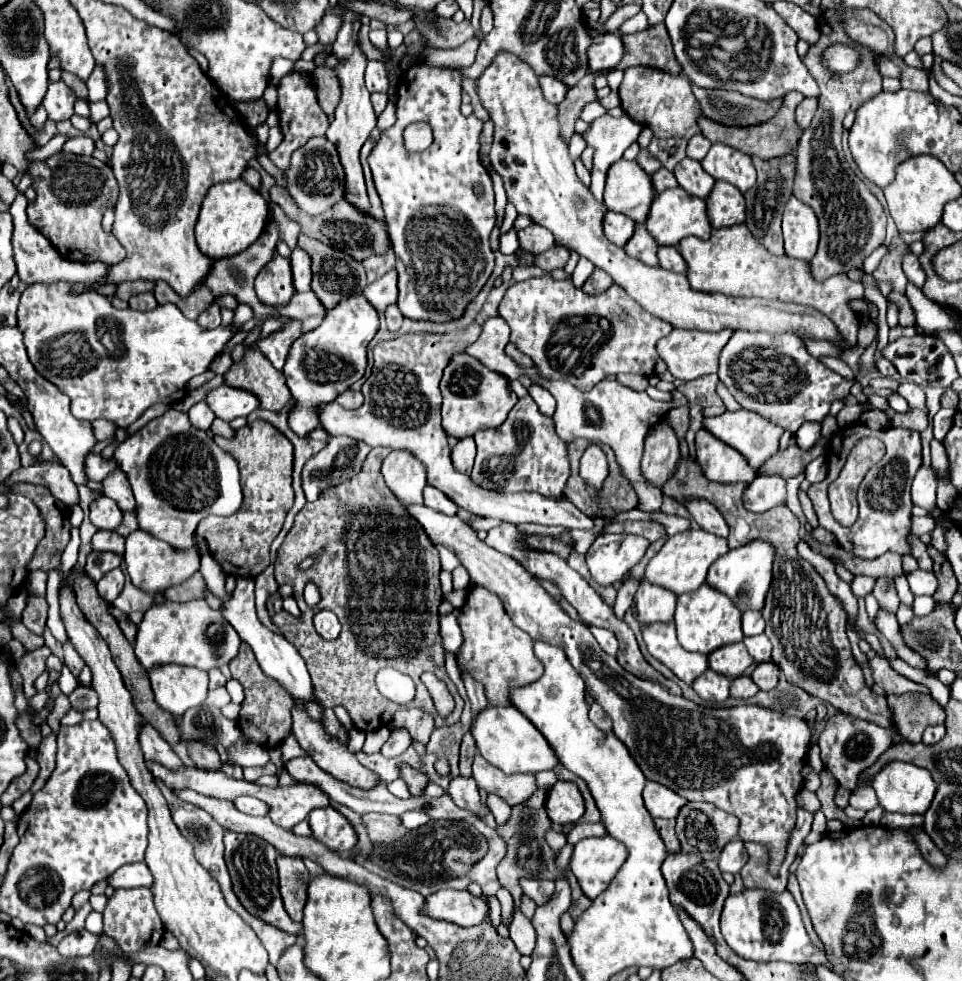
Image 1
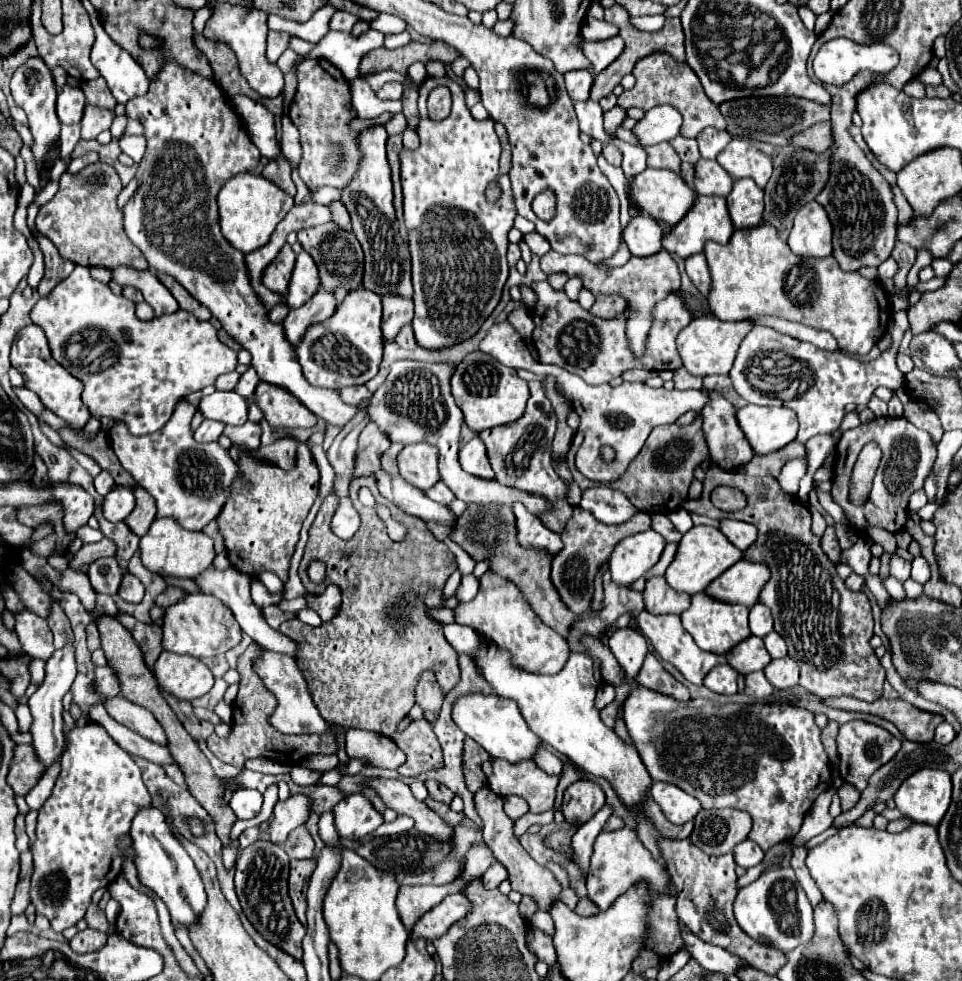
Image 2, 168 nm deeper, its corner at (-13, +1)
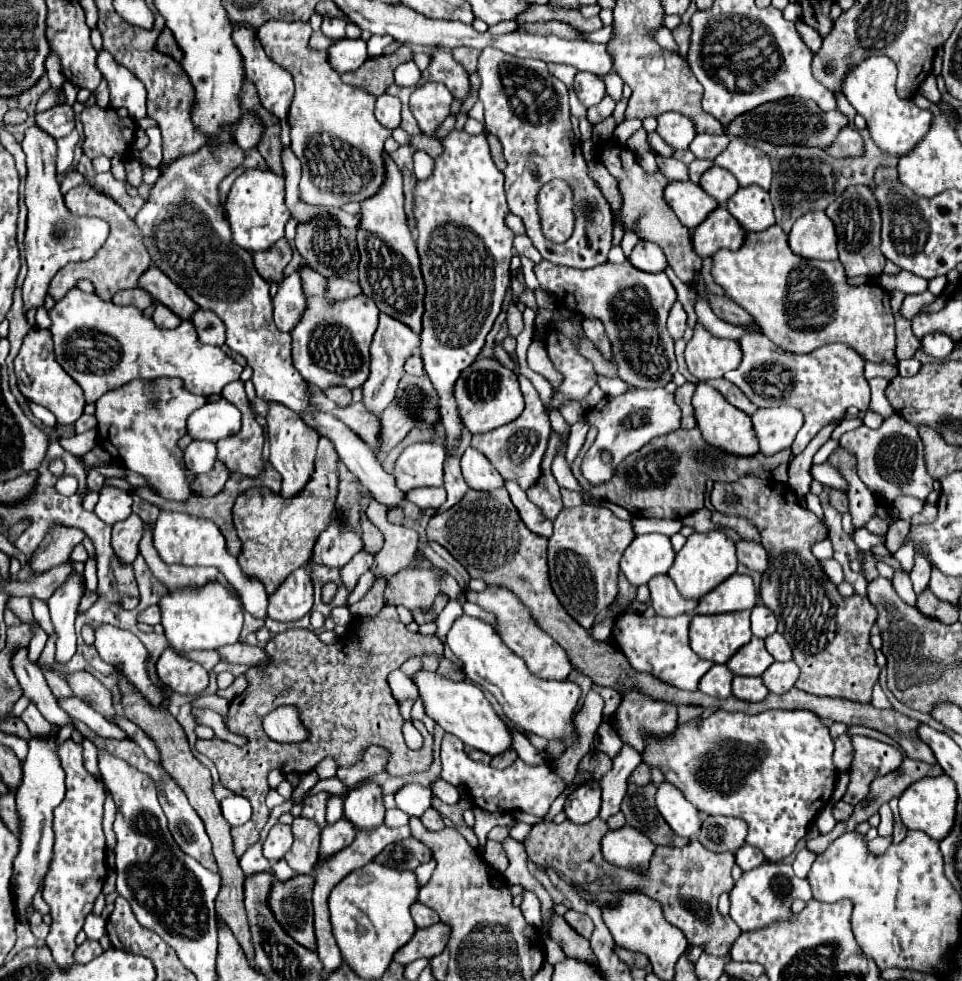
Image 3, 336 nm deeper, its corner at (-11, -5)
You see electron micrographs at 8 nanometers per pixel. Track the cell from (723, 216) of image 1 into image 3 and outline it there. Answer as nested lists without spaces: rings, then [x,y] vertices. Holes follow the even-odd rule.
[[[740,187],[732,199],[728,199],[726,209],[738,219],[746,231],[766,231],[776,223],[774,205],[770,195],[762,187]]]

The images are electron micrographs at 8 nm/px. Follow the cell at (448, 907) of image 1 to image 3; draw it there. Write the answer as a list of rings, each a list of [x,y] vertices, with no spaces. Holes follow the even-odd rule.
[[[436,923],[436,927],[428,927],[424,931],[416,931],[416,935],[394,955],[394,961],[400,965],[408,965],[416,959],[432,959],[444,951],[444,945],[448,941],[448,927],[442,923]]]

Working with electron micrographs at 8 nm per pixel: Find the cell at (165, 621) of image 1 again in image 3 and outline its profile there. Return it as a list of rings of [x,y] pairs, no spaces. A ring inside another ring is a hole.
[[[212,579],[202,587],[182,587],[170,591],[158,601],[158,607],[162,611],[164,635],[170,647],[176,649],[178,653],[188,653],[194,649],[214,651],[222,645],[236,643],[244,623],[240,599],[234,595],[232,589],[224,587],[218,579]]]

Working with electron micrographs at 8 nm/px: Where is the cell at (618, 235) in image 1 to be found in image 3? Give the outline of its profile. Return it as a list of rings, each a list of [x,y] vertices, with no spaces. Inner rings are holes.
[[[638,241],[638,245],[634,247],[630,255],[630,263],[646,273],[660,273],[666,271],[668,267],[664,251],[660,251],[656,243],[642,243],[642,241]]]

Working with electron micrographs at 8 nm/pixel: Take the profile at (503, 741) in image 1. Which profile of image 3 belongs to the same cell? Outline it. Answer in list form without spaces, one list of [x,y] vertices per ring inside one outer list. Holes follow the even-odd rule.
[[[424,669],[416,671],[412,675],[412,681],[418,687],[426,715],[432,717],[446,733],[456,735],[464,745],[480,749],[490,755],[500,755],[512,747],[510,729],[494,713],[482,689],[476,687],[472,681],[452,681],[438,671],[424,671]]]

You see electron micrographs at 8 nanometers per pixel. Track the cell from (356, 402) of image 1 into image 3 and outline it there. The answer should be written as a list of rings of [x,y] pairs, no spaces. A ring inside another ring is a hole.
[[[328,387],[326,391],[324,391],[324,395],[328,397],[328,399],[332,399],[336,405],[340,405],[340,407],[346,407],[346,405],[350,405],[350,401],[352,401],[352,393],[350,393],[350,389],[346,389],[346,387]]]

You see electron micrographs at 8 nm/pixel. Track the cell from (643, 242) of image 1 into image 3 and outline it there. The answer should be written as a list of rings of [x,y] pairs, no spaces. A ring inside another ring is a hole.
[[[542,259],[536,267],[540,289],[554,295],[558,307],[580,313],[584,319],[598,319],[612,343],[612,355],[618,367],[618,377],[630,389],[666,387],[678,365],[674,357],[674,339],[666,329],[666,317],[676,301],[676,291],[666,273],[644,273],[632,267],[630,261],[622,265],[602,263],[592,269],[574,269]]]

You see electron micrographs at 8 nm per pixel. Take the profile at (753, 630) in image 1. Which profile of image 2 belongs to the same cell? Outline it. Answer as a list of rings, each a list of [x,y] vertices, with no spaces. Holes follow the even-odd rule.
[[[756,603],[750,609],[750,631],[758,637],[766,637],[772,631],[772,615],[766,605]]]

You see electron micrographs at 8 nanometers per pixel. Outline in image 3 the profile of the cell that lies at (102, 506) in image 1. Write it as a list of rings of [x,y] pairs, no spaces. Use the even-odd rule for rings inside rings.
[[[102,485],[100,487],[100,499],[96,503],[96,515],[108,523],[114,525],[118,521],[124,521],[132,515],[132,497],[118,489],[118,487],[110,487],[110,485]]]

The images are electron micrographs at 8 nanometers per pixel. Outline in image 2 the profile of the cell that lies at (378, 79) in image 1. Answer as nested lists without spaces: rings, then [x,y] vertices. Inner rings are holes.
[[[388,81],[380,91],[376,91],[380,99],[400,99],[402,97],[402,85],[396,81]]]

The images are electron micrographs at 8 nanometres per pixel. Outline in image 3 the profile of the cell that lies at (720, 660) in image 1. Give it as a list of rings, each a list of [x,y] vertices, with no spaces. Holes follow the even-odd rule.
[[[752,637],[750,643],[746,643],[726,665],[734,675],[762,675],[770,665],[774,663],[774,657],[766,651],[764,641],[758,637]]]

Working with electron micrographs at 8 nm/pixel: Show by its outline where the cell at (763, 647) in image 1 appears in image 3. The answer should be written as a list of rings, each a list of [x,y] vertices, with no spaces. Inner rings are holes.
[[[774,633],[766,639],[766,649],[768,649],[768,653],[774,655],[776,661],[790,661],[792,659],[790,645],[784,639],[784,635],[780,635],[780,633]]]

